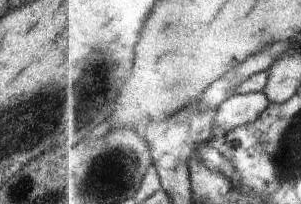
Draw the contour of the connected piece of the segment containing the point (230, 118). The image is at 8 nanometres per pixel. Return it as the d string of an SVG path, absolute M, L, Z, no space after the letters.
M265 91L236 95L220 107L215 127L218 127L218 131L224 135L242 128L242 125L253 124L261 120L271 104Z

